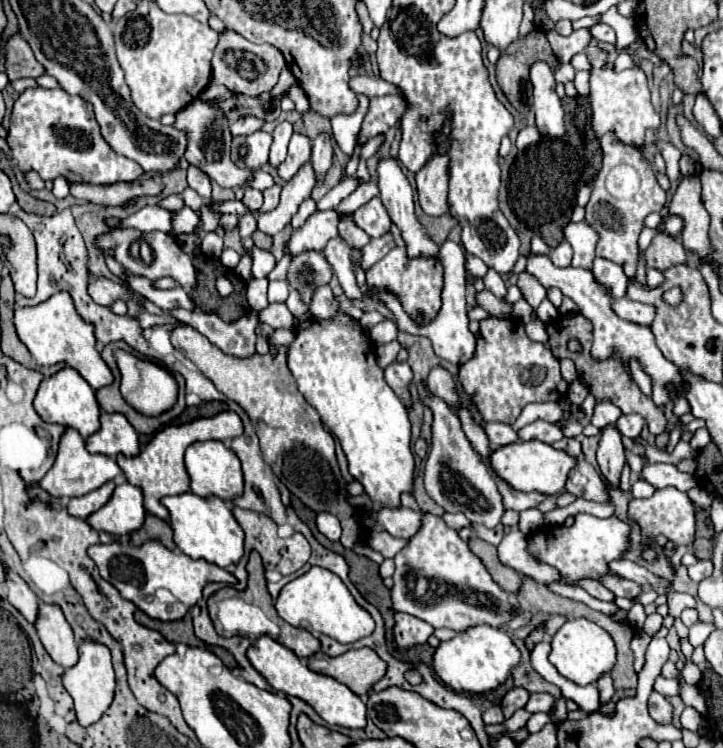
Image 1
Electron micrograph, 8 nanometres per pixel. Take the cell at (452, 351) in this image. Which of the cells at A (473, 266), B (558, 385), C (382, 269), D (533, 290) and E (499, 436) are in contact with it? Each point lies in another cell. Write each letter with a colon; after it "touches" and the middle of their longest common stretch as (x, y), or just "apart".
A: touches (464, 261)
B: touches (474, 354)
C: touches (404, 310)
D: apart
E: apart

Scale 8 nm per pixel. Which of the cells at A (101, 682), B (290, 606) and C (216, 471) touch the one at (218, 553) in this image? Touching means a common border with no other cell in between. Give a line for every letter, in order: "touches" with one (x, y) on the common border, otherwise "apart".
A: apart
B: apart
C: touches (207, 496)

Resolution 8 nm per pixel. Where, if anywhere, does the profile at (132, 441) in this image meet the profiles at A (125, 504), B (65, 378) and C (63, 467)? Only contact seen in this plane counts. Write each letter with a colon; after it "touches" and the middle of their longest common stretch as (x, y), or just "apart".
A: apart
B: touches (99, 428)
C: touches (97, 453)

